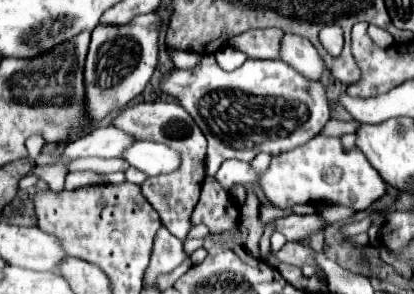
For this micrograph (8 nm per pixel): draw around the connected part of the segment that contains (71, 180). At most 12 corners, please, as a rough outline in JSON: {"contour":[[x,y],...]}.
{"contour":[[73,172],[65,180],[65,190],[105,184],[97,172]]}

